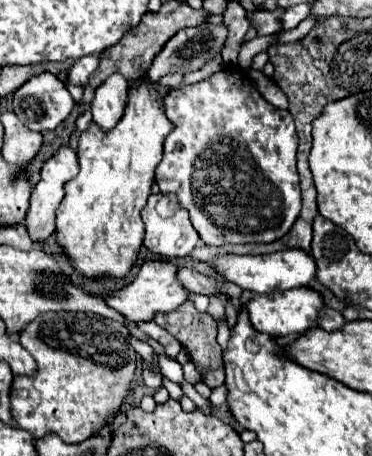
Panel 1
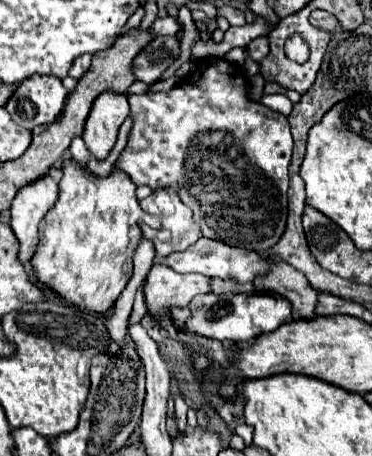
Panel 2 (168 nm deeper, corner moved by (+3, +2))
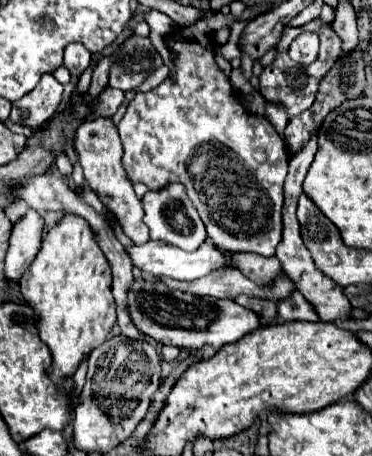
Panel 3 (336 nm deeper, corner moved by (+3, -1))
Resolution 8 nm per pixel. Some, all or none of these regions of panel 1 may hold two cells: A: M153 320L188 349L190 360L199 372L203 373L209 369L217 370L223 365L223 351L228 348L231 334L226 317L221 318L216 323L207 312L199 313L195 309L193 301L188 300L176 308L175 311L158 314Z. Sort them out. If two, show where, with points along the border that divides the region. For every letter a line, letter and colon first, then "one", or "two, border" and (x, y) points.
A: two, border (217, 323), (215, 341), (223, 350)

